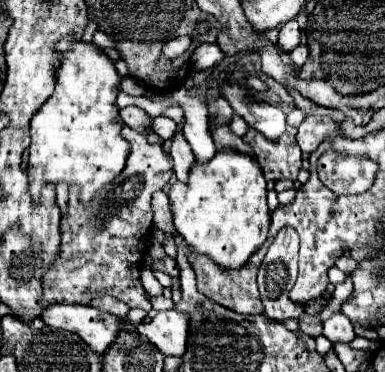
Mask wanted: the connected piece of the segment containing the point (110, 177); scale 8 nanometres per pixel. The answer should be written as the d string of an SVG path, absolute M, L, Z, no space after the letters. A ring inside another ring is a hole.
M61 38L57 42L57 50L65 54L61 68L57 70L57 86L51 98L41 106L41 110L31 120L31 148L29 148L29 192L35 204L39 204L39 194L45 184L57 186L59 182L67 182L69 188L79 188L79 200L89 204L93 196L113 182L127 160L129 142L121 136L123 120L115 106L117 90L121 84L121 76L117 74L113 62L101 52L101 48L85 42L73 42L71 38Z

